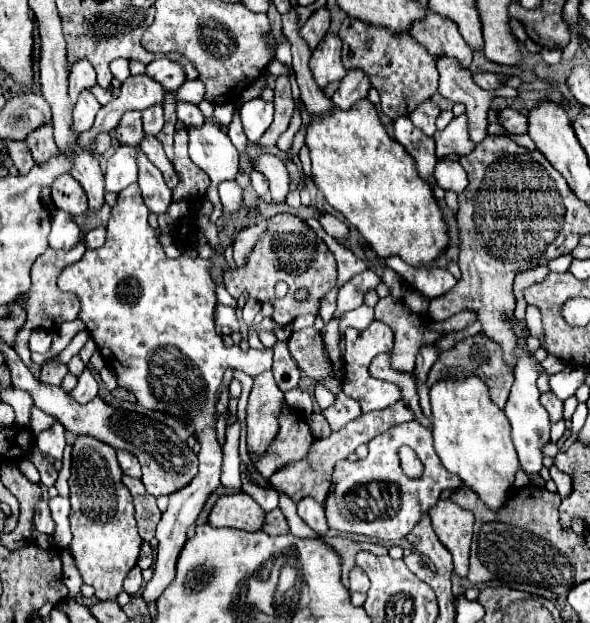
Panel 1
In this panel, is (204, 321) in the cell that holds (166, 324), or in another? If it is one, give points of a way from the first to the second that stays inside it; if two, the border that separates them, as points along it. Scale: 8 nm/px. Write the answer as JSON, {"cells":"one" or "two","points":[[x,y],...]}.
{"cells":"one","points":[[185,316]]}

